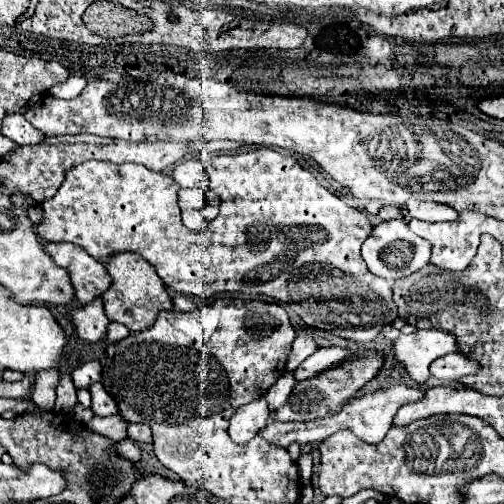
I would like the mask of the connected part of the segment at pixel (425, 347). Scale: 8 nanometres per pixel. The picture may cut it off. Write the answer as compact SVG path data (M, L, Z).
M417 330L413 334L401 334L395 342L395 358L409 370L415 384L429 380L429 366L433 360L457 352L457 342L445 330Z

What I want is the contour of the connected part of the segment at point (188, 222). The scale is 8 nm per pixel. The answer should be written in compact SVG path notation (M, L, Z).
M185 210L185 212L181 212L181 216L183 216L183 224L189 230L203 230L207 224L201 210Z

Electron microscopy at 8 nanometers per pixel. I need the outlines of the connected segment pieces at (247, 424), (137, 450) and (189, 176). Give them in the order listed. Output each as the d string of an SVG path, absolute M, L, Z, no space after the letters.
M257 398L245 406L239 406L229 422L229 436L237 444L247 444L269 420L269 408L265 398Z
M131 438L121 440L121 442L115 446L115 450L119 450L119 456L125 456L125 458L129 458L129 460L133 460L133 462L137 462L137 460L141 458L141 446L139 446L135 440L131 440Z
M197 158L179 162L173 170L173 180L181 188L209 188L209 176Z

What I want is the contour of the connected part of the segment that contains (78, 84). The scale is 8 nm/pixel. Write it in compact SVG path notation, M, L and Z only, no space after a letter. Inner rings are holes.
M69 76L67 82L63 82L59 86L53 86L49 90L49 94L55 96L55 98L75 98L85 86L87 86L87 78L85 76Z

